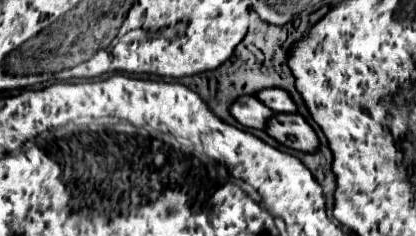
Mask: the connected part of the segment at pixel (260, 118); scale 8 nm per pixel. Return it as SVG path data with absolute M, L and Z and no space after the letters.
M238 96L238 100L232 102L230 114L246 128L266 128L266 116L270 116L270 110L258 102L254 96Z

